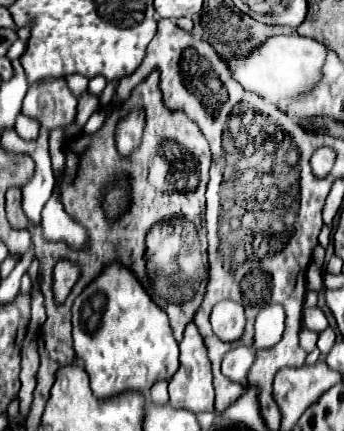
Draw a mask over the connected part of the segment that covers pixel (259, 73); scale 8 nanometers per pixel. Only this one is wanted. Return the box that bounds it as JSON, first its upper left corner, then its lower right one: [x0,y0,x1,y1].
[221,33,327,103]

